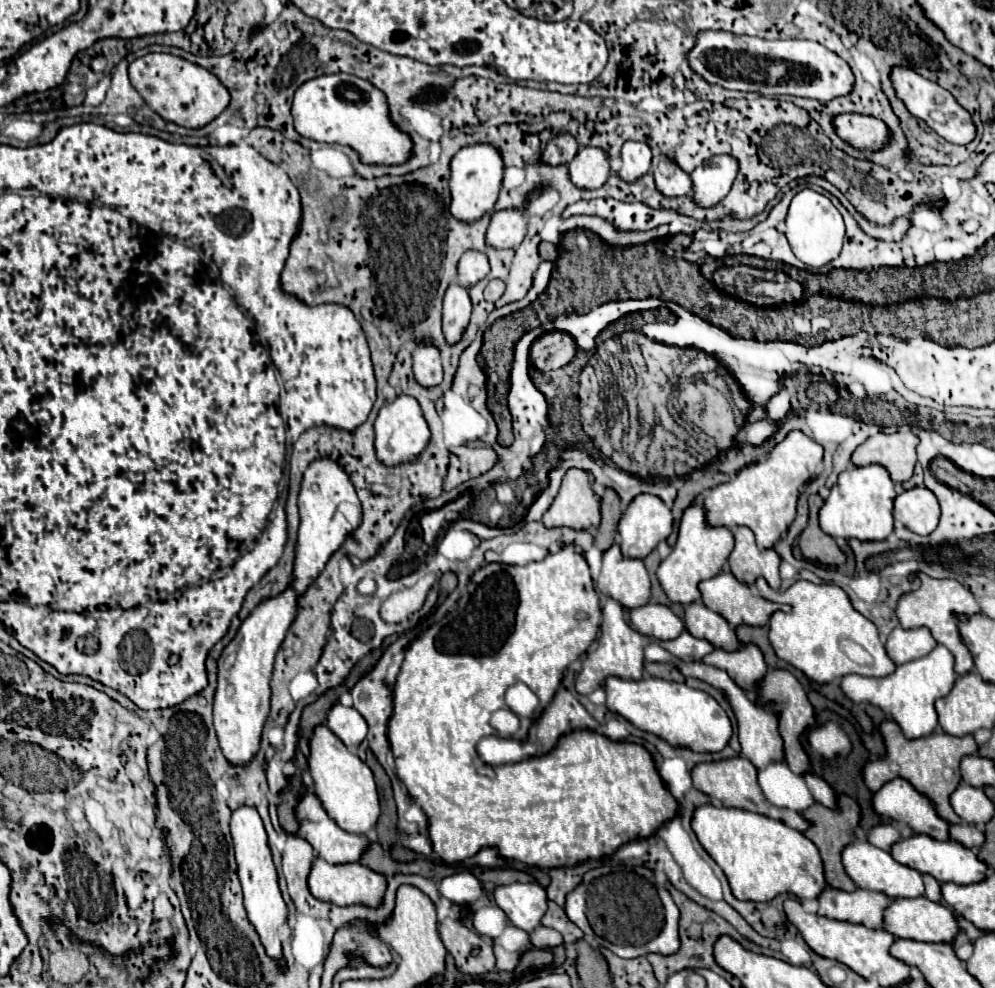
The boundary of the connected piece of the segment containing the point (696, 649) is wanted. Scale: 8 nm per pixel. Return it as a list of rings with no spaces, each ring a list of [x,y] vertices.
[[[684,631],[682,635],[678,635],[674,641],[664,641],[662,645],[674,657],[678,657],[678,659],[694,659],[694,661],[700,661],[704,655],[712,653],[712,649],[714,649],[708,641],[696,639],[688,631]]]

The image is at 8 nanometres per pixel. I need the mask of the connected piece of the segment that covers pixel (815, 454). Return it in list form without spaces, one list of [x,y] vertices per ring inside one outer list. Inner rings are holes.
[[[790,431],[764,461],[752,463],[738,471],[734,479],[710,489],[704,497],[706,519],[710,525],[746,525],[754,531],[756,543],[762,549],[774,547],[774,543],[788,531],[796,517],[796,501],[800,497],[800,485],[804,485],[822,461],[824,447],[810,439],[804,431]]]

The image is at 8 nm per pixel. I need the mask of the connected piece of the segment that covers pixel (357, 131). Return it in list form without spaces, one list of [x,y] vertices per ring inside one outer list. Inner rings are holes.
[[[336,73],[306,81],[294,93],[292,117],[294,127],[302,137],[312,141],[348,145],[360,153],[364,163],[398,165],[404,163],[412,151],[410,137],[398,131],[388,119],[384,93],[356,75]]]

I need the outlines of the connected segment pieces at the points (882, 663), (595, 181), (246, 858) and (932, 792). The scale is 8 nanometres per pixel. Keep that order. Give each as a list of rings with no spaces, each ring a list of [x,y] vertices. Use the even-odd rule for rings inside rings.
[[[762,577],[754,585],[764,599],[774,603],[788,603],[792,607],[790,613],[776,611],[770,617],[768,637],[776,655],[784,659],[786,663],[790,663],[792,667],[800,669],[812,681],[830,683],[836,677],[844,677],[848,673],[858,673],[866,677],[886,677],[896,669],[894,661],[888,657],[884,645],[880,643],[878,629],[874,627],[874,623],[868,621],[864,615],[856,613],[856,609],[852,609],[852,603],[848,601],[846,591],[840,589],[838,585],[834,583],[816,585],[816,583],[800,579],[794,585],[790,585],[786,591],[774,591]],[[842,639],[852,639],[854,643],[862,645],[874,657],[874,667],[862,667],[850,661],[840,647]],[[816,647],[822,649],[820,655],[816,653]]]
[[[580,147],[576,157],[568,163],[568,171],[576,187],[598,189],[610,177],[610,155],[604,149]]]
[[[240,807],[232,813],[230,831],[232,831],[232,839],[234,839],[238,877],[240,877],[240,883],[242,883],[244,907],[246,907],[248,919],[256,927],[260,941],[266,947],[266,953],[282,965],[284,961],[282,961],[282,951],[280,951],[282,947],[280,947],[278,929],[286,923],[288,909],[286,909],[286,903],[284,903],[282,893],[278,889],[278,875],[276,875],[274,863],[272,863],[272,855],[270,855],[270,847],[268,847],[268,841],[266,841],[266,831],[264,831],[262,819],[256,813],[256,809]]]
[[[886,719],[882,725],[880,725],[880,735],[884,739],[884,745],[886,745],[886,755],[884,757],[878,757],[876,761],[868,761],[862,769],[862,777],[864,777],[864,783],[866,787],[874,793],[878,791],[886,781],[890,779],[896,779],[896,777],[902,777],[906,779],[908,783],[912,783],[912,787],[922,793],[924,797],[928,797],[938,813],[938,817],[942,817],[944,821],[948,823],[960,823],[962,819],[952,811],[950,807],[950,793],[958,787],[960,783],[960,771],[958,771],[958,765],[960,765],[960,759],[964,755],[972,755],[978,751],[978,745],[976,741],[972,739],[972,735],[964,735],[964,737],[952,737],[948,733],[934,733],[934,735],[928,735],[928,737],[920,737],[920,739],[906,739],[900,731],[900,727]],[[946,769],[948,769],[948,787],[946,787]]]

